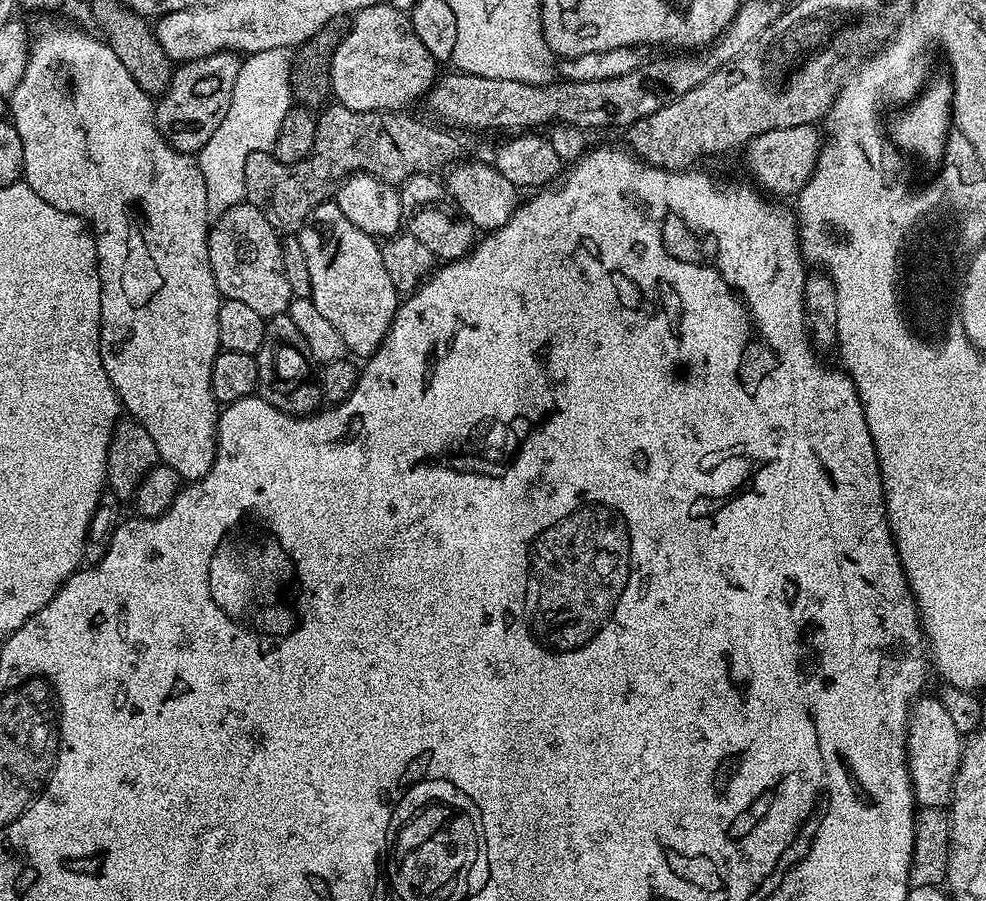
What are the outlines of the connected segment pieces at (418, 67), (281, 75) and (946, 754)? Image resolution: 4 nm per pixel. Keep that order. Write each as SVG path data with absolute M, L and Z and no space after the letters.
M377 2L369 8L361 8L352 17L352 29L346 34L332 58L332 93L335 103L359 112L378 112L381 110L404 110L412 99L422 92L427 93L437 79L438 61L432 56L411 30L403 32L400 27L406 24L406 16L384 2Z
M282 48L253 52L241 63L238 78L234 82L234 94L230 98L230 110L226 110L222 126L218 126L214 134L210 134L210 142L206 142L206 146L199 151L204 155L201 162L204 163L204 169L207 169L208 181L222 189L224 200L237 200L241 203L245 199L246 158L250 158L250 154L255 152L271 149L271 144L279 141L278 130L282 126L282 118L286 118L286 114L294 106L291 74L292 61L289 53Z
M924 694L913 703L908 717L908 772L912 776L912 795L920 808L947 809L952 798L952 783L959 769L962 735L954 728L953 719L947 714L945 706L935 695Z

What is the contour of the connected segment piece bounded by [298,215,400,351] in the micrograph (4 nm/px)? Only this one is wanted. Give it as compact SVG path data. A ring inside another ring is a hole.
M310 215L298 235L302 250L306 252L306 262L309 263L311 292L320 292L320 284L328 288L328 296L320 292L320 300L311 300L312 304L329 319L338 334L342 334L345 349L348 351L352 347L352 340L348 340L348 336L360 336L364 328L368 328L368 332L372 332L372 328L390 329L393 314L399 307L400 294L390 281L390 274L386 273L377 239L350 222L348 228L344 228L344 240L340 240L336 220L328 220L328 224L320 228L313 215ZM324 236L328 236L328 240L324 240ZM320 268L332 268L332 276L336 276L340 284L332 284L332 276L328 276L328 280L320 280ZM344 280L348 280L352 288L348 288Z

